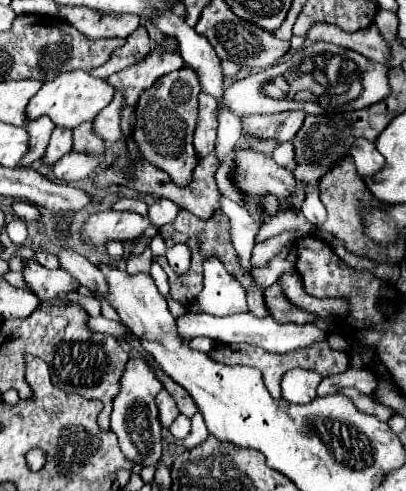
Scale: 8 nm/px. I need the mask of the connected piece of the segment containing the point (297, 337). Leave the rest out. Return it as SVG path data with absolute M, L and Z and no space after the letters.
M188 313L176 319L176 331L178 335L188 341L192 337L210 337L214 341L220 343L250 343L256 347L262 347L270 353L288 353L288 351L296 351L296 349L308 349L314 343L328 343L328 333L322 331L316 323L278 323L272 317L254 317L250 313L238 313L238 315L226 315L226 317L218 317L218 315L208 315L208 313Z

